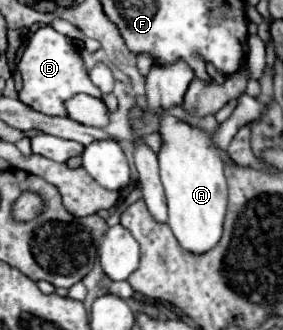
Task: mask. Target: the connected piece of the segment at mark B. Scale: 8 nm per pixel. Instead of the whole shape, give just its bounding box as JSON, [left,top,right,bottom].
[17,25,103,117]

